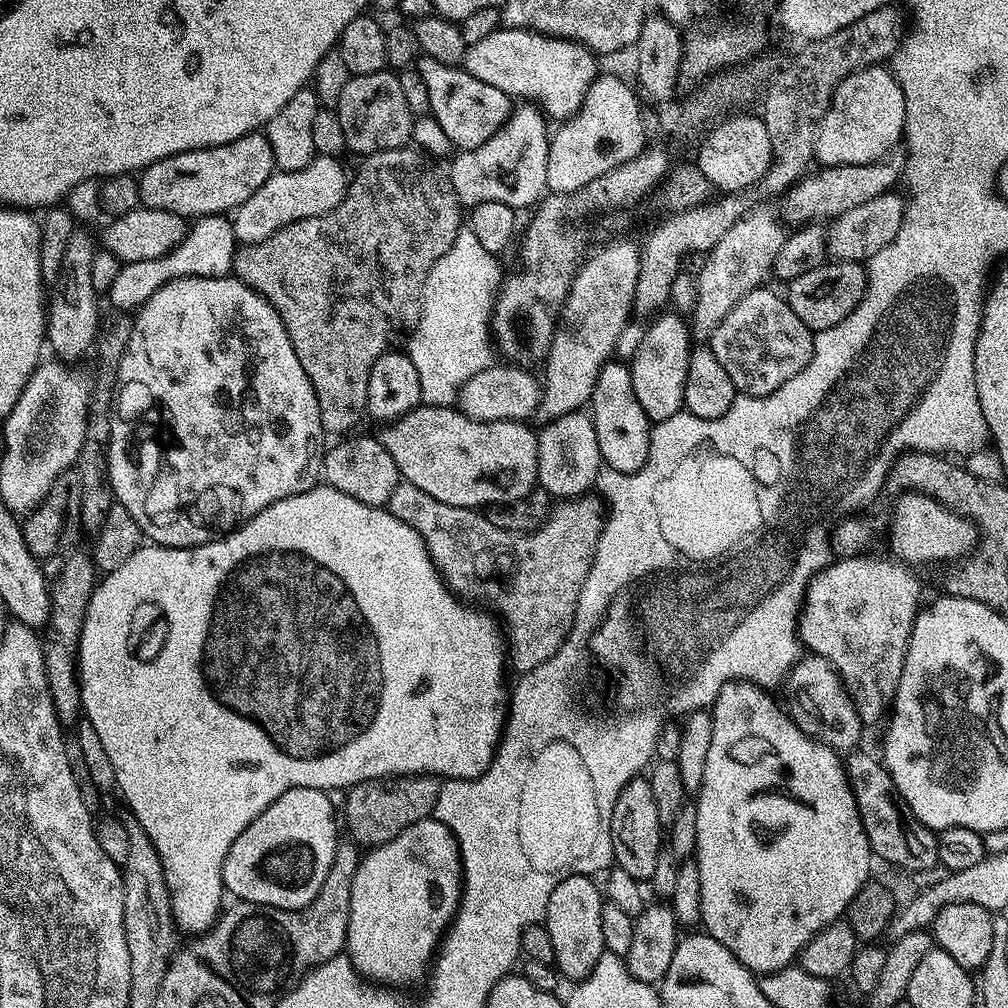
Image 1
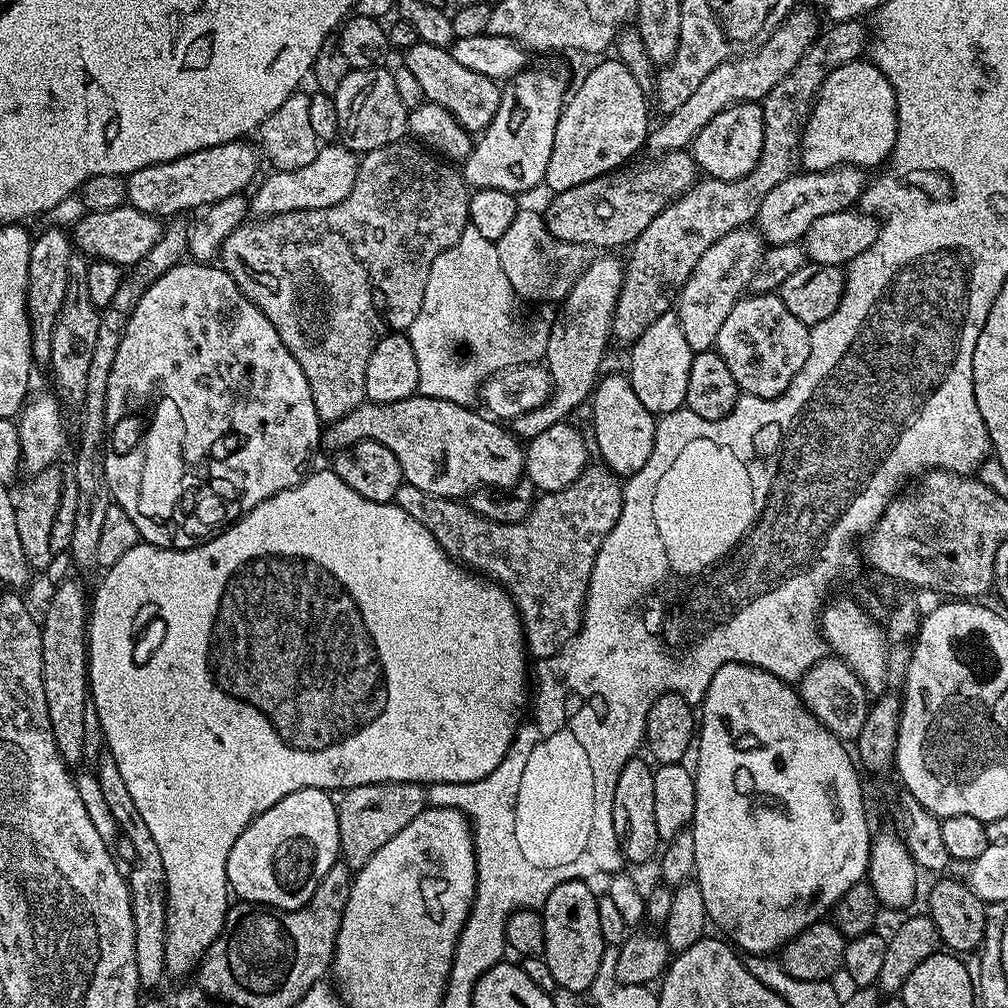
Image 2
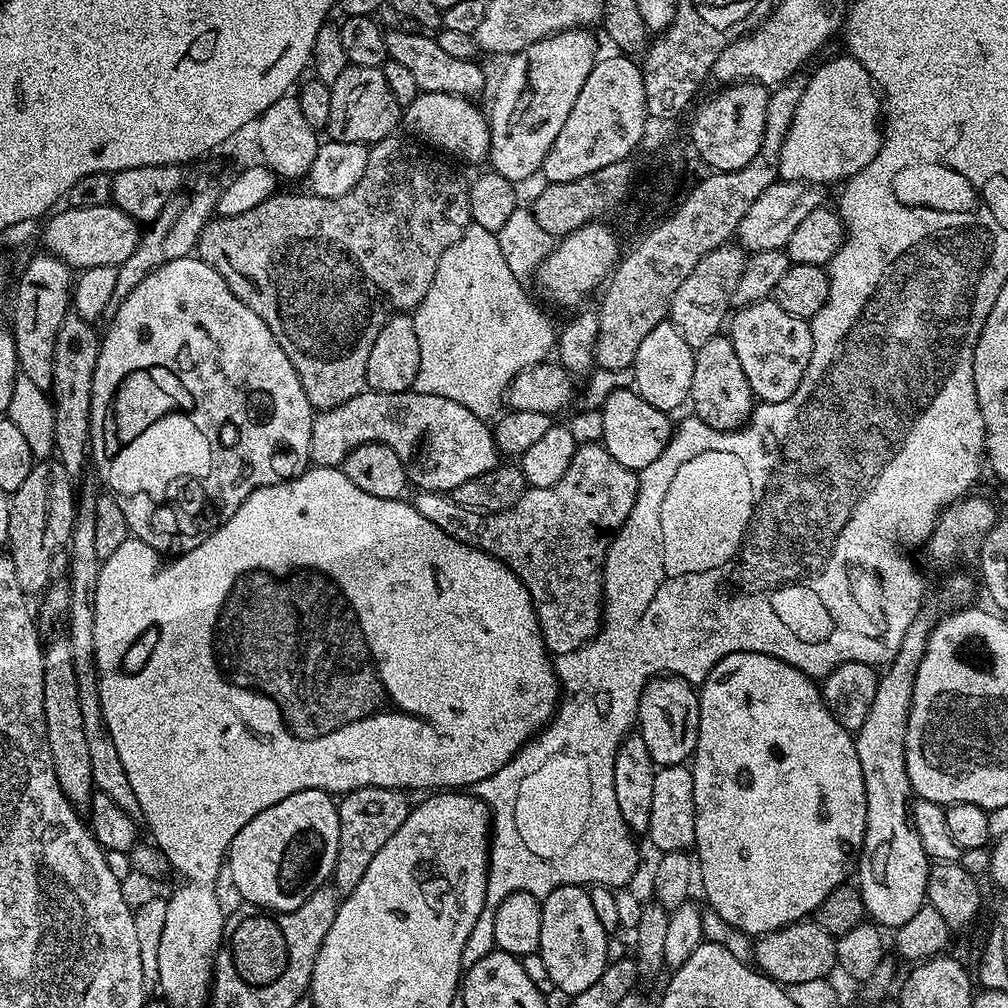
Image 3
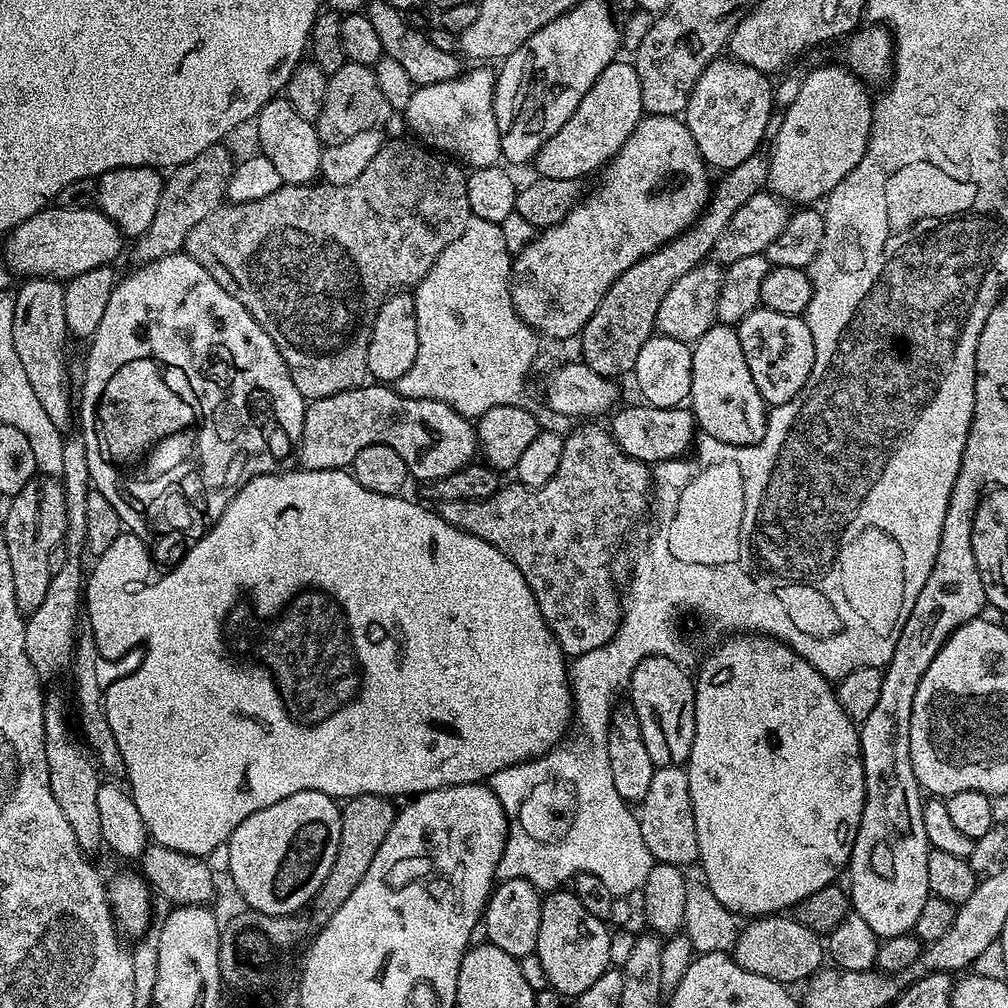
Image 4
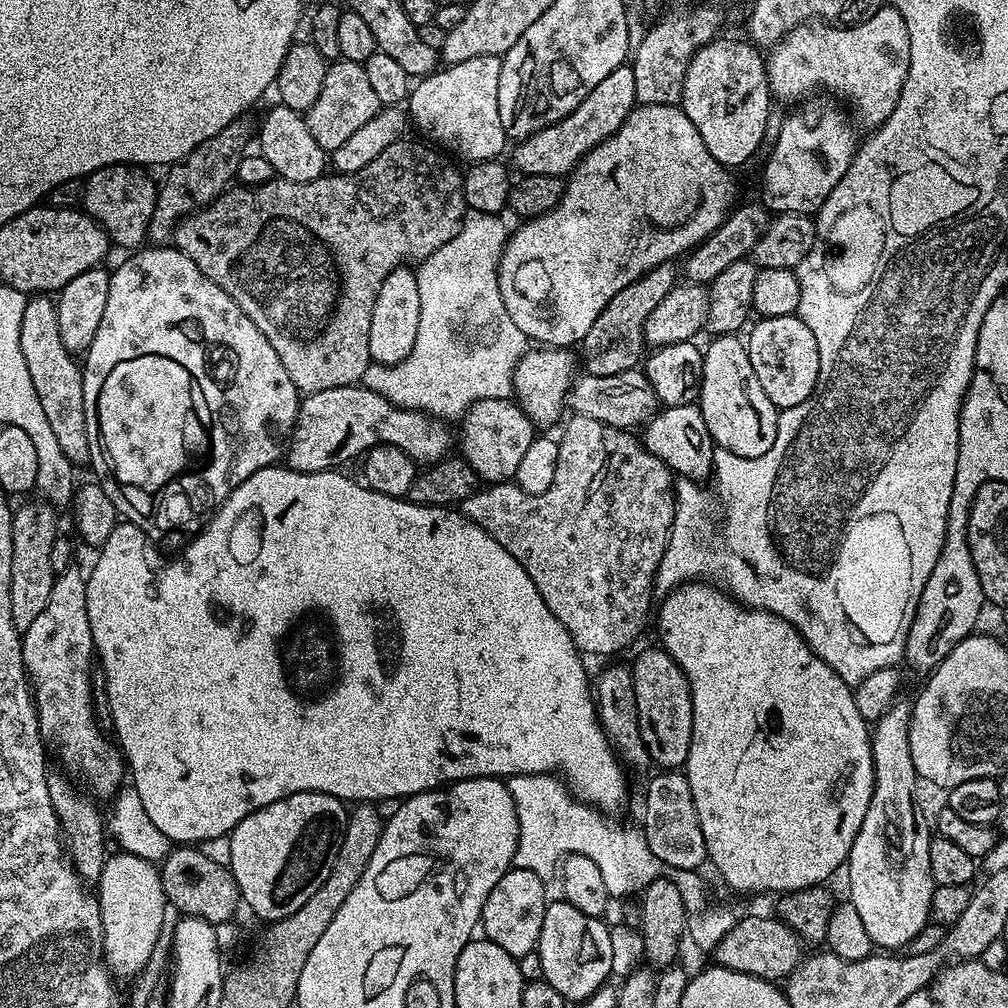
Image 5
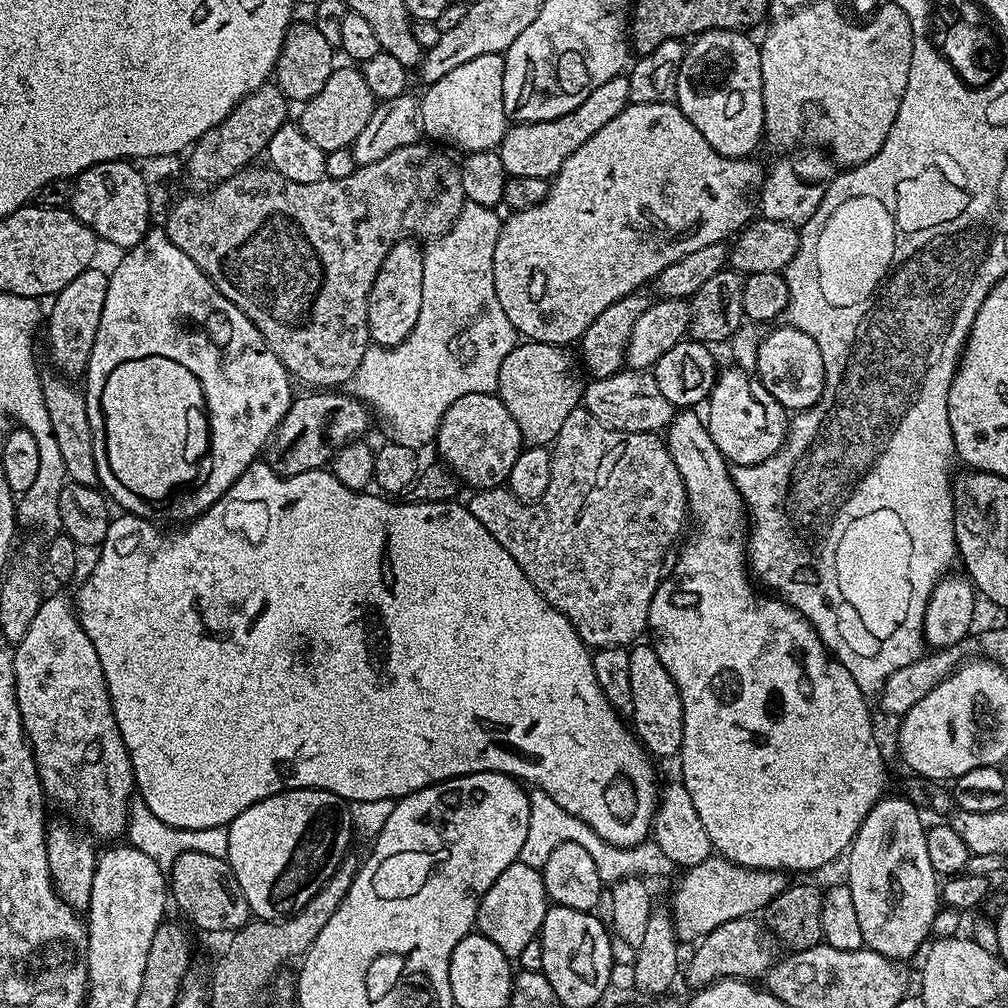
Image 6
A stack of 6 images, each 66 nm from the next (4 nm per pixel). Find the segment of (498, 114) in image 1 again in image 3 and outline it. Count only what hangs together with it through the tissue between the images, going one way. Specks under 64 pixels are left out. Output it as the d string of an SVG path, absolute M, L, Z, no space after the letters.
M399 30L385 31L384 41L388 51L388 59L399 62L410 70L414 82L418 82L421 92L437 92L438 94L454 94L476 98L484 88L484 72L476 65L475 59L463 60L453 58L450 54L442 51L438 46L435 35L425 34L423 31L402 32Z

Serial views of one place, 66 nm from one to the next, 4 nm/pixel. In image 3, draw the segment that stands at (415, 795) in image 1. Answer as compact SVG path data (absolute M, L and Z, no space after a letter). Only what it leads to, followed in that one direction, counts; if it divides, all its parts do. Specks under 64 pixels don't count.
M355 788L353 792L343 793L339 801L336 813L338 814L338 858L335 862L335 870L331 879L333 887L342 896L353 892L362 880L362 874L366 874L370 861L386 842L390 842L394 830L406 822L410 811L408 804L409 793L398 788Z

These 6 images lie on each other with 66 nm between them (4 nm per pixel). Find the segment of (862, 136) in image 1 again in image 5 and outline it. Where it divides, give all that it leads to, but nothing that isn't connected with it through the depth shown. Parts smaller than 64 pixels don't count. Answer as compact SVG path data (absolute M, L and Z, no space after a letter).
M816 104L805 112L796 112L785 118L776 136L776 145L764 164L762 204L769 213L815 214L826 202L830 190L842 182L856 155L858 139L849 113L840 108L832 104Z

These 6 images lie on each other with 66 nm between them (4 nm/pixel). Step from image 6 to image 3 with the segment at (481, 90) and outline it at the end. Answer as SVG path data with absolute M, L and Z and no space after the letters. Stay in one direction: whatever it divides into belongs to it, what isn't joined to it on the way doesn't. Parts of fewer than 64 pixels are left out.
M421 92L414 98L414 102L410 102L408 108L403 109L402 124L405 129L408 127L407 135L417 136L412 138L421 145L429 149L437 148L432 150L437 153L445 152L440 153L445 157L453 156L454 159L465 160L468 164L483 165L488 159L490 150L490 130L485 109L482 110L474 104L476 103L465 96Z

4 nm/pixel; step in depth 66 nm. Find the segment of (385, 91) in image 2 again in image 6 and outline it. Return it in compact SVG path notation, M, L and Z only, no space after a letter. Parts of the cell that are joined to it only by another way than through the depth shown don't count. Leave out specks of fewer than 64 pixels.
M337 67L326 78L326 86L314 94L314 98L303 105L298 119L298 127L314 146L318 146L325 154L339 148L351 149L352 143L362 134L366 122L370 122L370 114L378 103L375 94L366 86L366 80L359 67Z

